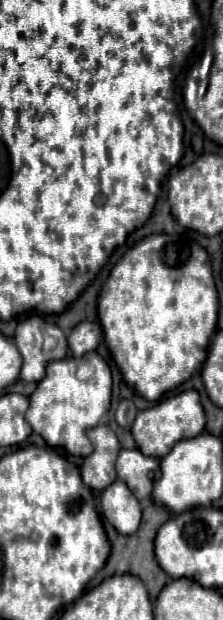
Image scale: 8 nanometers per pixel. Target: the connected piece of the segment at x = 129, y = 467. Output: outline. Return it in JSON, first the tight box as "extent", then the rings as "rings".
{"extent":[117,448,157,500],"rings":[[[137,448],[121,450],[117,456],[117,476],[123,480],[137,500],[145,500],[149,490],[153,488],[153,474],[157,474],[157,458],[149,458],[141,454]]]}

